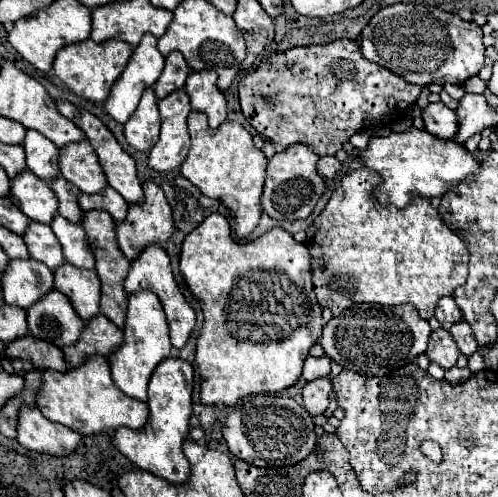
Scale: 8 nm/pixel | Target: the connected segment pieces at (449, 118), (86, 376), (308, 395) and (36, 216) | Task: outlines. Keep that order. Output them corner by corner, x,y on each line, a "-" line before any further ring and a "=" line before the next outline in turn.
443,102
429,104
423,110
425,130
437,138
453,138
457,132
457,116
=
89,356
81,368
67,368
65,372
53,372
47,368
41,372
41,388
37,390
37,408
51,422
63,424
81,436
115,430
119,426
143,428
149,418
145,402
125,396
111,380
109,362
105,356
=
317,378
313,382
307,382
303,388
303,406
311,416
319,416
329,406
329,394
333,392
329,378
=
29,170
11,178
11,198
23,214
41,224
51,224
53,214
57,212
57,198
53,190
45,180

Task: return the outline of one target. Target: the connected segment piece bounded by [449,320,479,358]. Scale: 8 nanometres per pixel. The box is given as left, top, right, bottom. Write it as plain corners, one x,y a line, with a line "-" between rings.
461,320
461,322
457,322
457,324
453,324
451,326
451,336
453,336
453,340
457,342
457,346
459,346
459,350
461,350
461,354
465,354
467,358
479,348
477,346
477,342
475,342
475,338
473,338
473,332
471,332
471,326
465,322
465,320

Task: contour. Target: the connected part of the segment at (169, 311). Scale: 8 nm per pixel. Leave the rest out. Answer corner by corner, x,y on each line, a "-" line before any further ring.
151,244
149,248
145,248
145,252
141,252
141,256
137,256
137,260
131,262
123,286
125,286
125,292
129,292
129,294
143,288
143,290
151,290
159,296
159,300
163,304
163,310
167,314
167,324
169,324
169,330
171,330
171,344
175,348
183,348
191,330
193,330
193,326
195,326
195,310
187,304
187,300
183,298
183,294
179,292
179,288
175,284
167,252
157,244

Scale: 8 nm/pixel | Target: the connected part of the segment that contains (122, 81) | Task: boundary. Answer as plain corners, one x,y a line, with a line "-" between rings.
145,34
139,46
133,50
131,60
123,70
123,76
115,80
105,102
105,110
113,120
121,124
129,120
139,104
143,90
153,86
161,76
163,60
163,54
157,50
157,38
153,34

